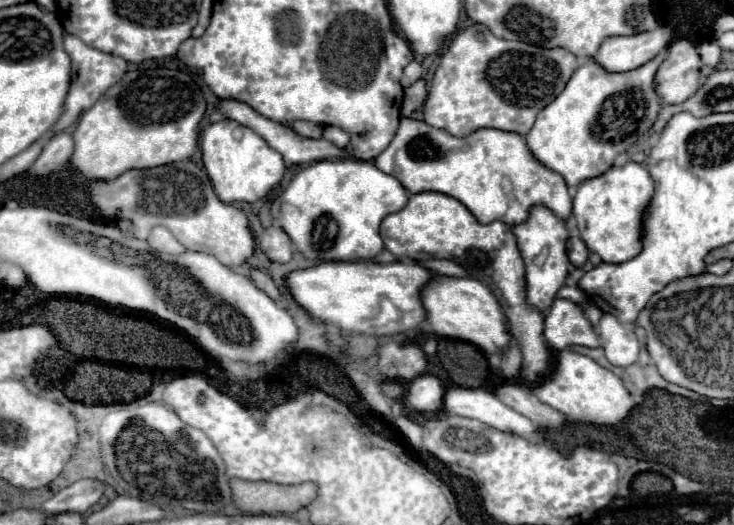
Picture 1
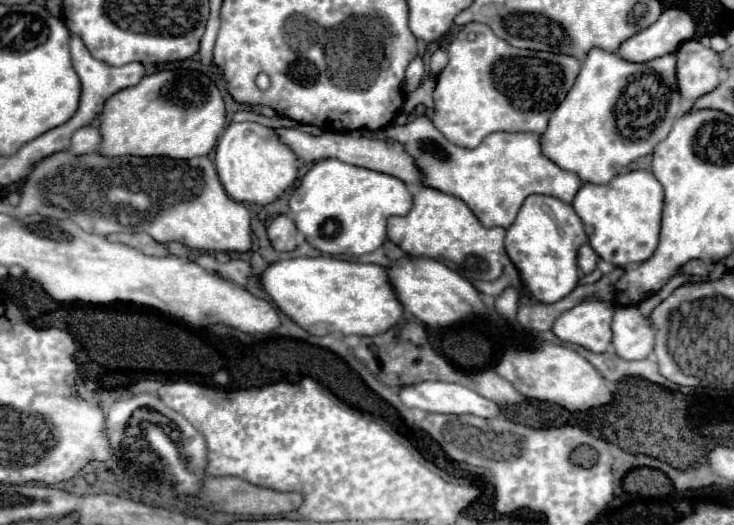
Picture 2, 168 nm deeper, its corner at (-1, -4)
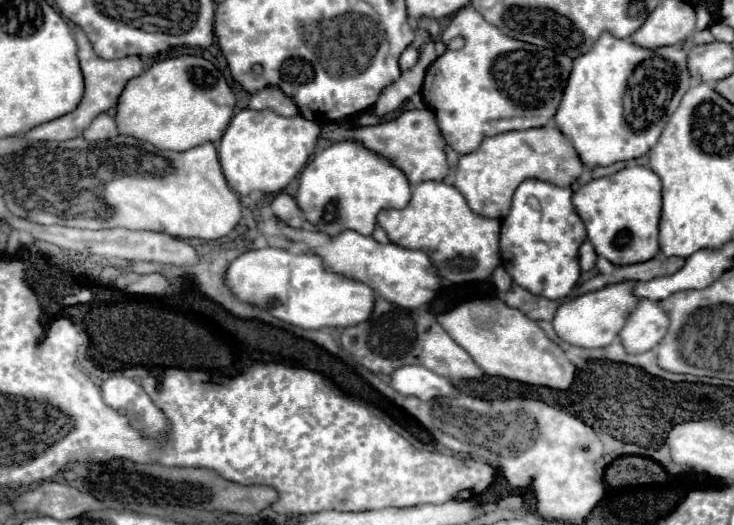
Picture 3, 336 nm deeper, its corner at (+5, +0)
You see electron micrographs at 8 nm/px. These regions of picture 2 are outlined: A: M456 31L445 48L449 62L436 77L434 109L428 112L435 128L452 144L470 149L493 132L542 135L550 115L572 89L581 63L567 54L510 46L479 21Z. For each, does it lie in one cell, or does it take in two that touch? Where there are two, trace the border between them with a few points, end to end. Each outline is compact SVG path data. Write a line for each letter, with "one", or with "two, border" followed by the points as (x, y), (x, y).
A: one

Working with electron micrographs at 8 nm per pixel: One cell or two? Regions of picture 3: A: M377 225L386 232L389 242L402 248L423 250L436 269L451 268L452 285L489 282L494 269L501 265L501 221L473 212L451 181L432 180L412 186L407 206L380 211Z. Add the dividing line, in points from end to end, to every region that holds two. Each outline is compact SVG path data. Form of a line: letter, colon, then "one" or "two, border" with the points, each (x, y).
A: one

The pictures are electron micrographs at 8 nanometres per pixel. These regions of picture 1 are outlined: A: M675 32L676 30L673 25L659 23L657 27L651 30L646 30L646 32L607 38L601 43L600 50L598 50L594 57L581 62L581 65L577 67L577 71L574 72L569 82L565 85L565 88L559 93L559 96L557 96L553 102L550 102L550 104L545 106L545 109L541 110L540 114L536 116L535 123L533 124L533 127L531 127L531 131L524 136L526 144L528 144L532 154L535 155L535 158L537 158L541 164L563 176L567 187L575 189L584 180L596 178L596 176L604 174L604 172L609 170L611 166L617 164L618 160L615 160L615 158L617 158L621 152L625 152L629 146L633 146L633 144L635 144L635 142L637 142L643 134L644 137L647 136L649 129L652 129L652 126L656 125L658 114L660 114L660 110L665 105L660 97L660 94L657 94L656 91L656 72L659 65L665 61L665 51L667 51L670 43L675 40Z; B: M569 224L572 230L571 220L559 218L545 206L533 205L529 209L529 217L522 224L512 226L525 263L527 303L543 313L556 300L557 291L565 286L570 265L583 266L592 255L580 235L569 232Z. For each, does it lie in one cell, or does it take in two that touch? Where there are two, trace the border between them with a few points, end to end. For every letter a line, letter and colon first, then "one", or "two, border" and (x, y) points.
A: two, border (664, 52), (659, 52), (641, 65), (625, 71), (608, 70), (593, 58)
B: two, border (571, 233), (565, 245), (570, 264)

